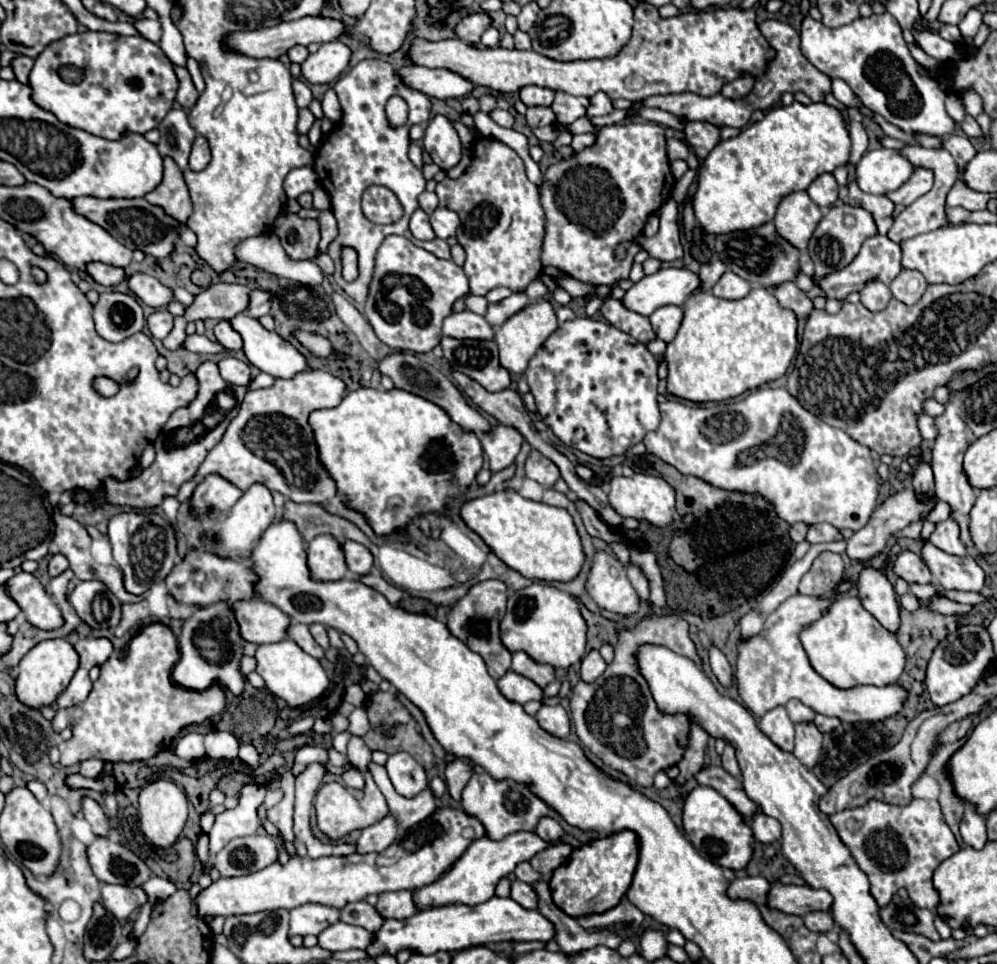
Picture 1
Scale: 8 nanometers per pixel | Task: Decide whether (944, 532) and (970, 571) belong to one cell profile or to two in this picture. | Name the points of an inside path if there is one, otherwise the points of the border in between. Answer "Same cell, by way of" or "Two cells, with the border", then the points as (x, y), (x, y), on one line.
Two cells, with the border (929, 538), (929, 541), (935, 547), (945, 551), (945, 553), (964, 557), (970, 552)

